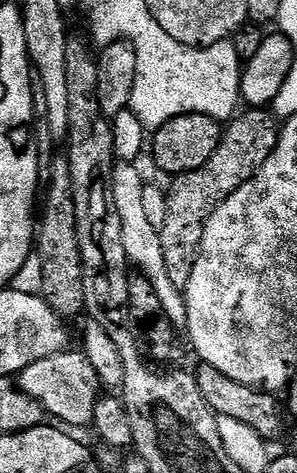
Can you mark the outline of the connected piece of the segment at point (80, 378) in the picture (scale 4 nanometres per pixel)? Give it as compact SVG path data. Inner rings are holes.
M69 348L55 354L46 356L46 360L37 360L18 375L18 385L26 396L38 400L42 404L45 415L61 418L63 425L91 427L94 420L96 401L102 396L102 387L98 380L98 372L94 372L90 360L82 352L74 352Z

